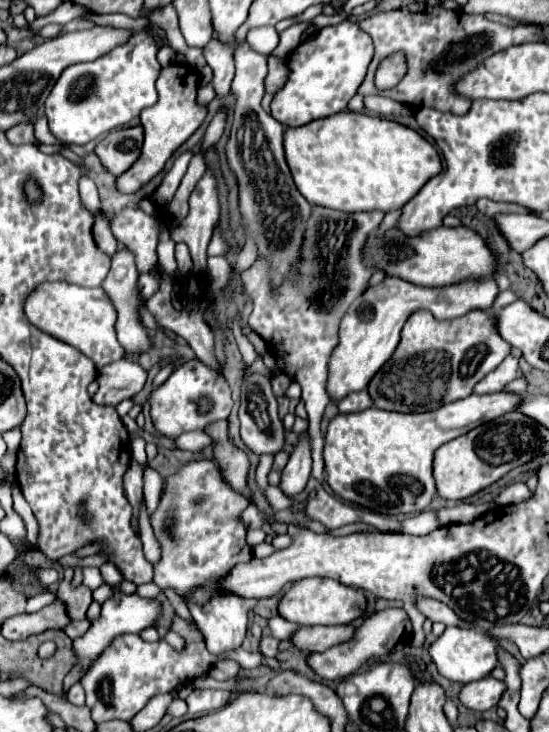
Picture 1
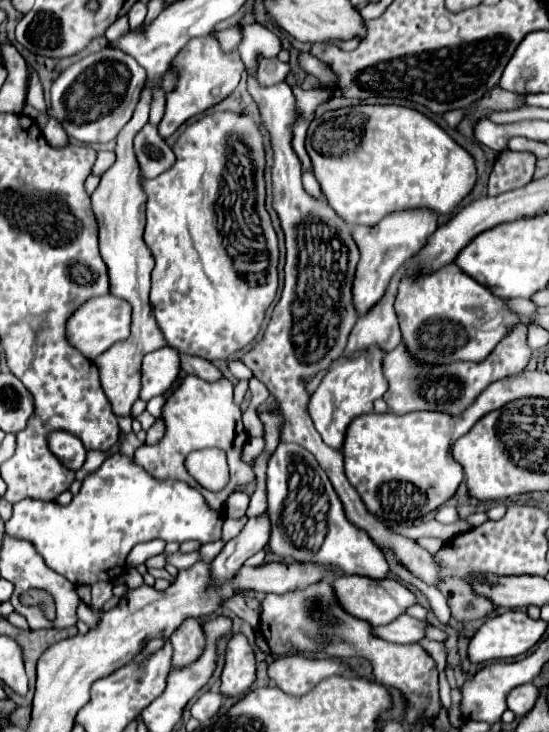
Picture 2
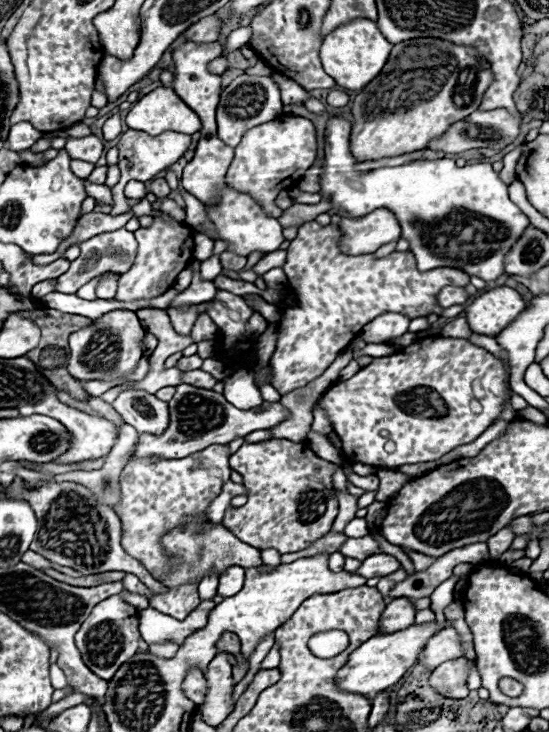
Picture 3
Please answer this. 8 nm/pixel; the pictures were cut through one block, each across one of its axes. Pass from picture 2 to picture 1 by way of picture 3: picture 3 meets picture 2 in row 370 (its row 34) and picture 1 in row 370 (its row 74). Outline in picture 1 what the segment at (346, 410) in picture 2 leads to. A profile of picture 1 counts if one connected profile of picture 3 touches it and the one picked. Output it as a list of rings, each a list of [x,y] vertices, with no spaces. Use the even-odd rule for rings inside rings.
[[[384,278],[380,284],[368,288],[358,300],[354,300],[342,318],[340,344],[336,346],[330,360],[328,396],[334,400],[344,398],[350,392],[366,390],[370,378],[380,366],[392,356],[400,342],[400,330],[408,316],[416,310],[430,310],[436,320],[450,320],[472,310],[486,310],[494,302],[494,280],[492,278],[466,278],[452,286],[424,288],[414,286],[402,278]]]

